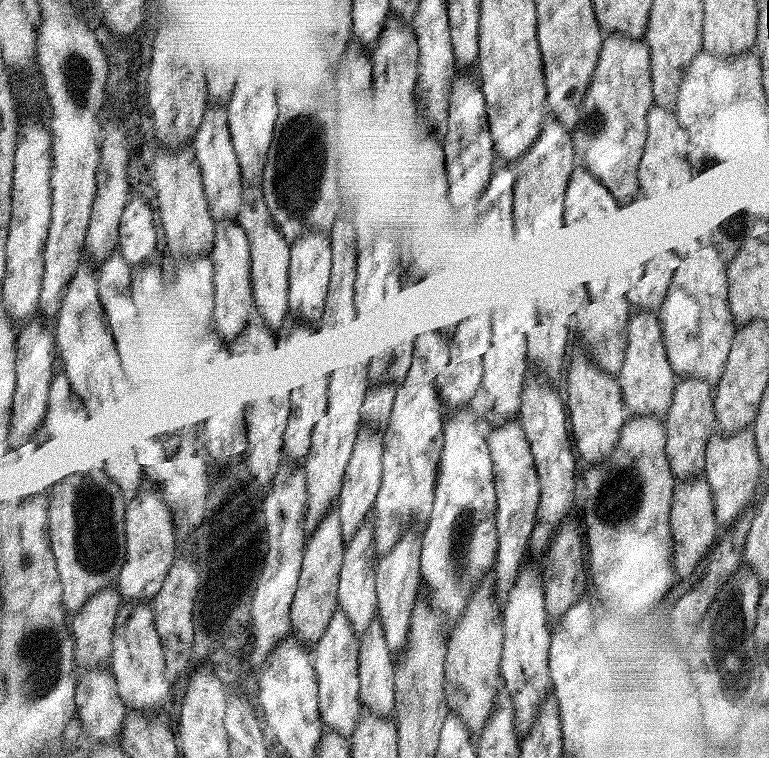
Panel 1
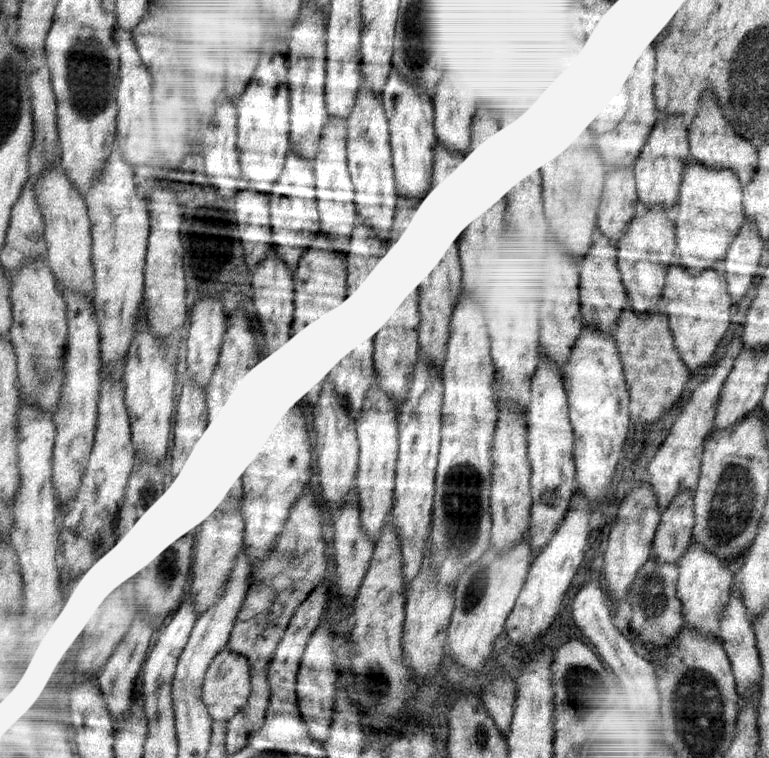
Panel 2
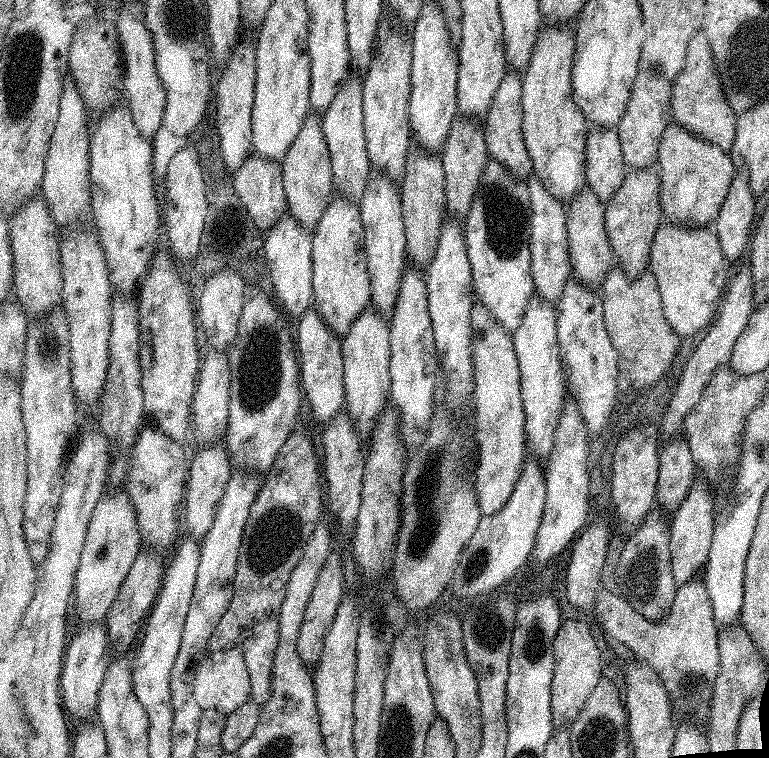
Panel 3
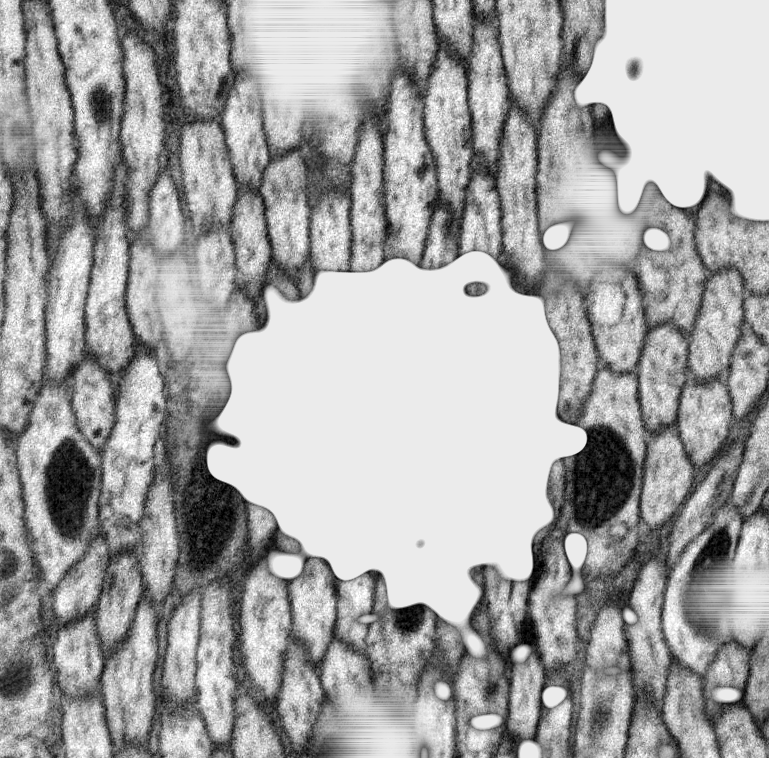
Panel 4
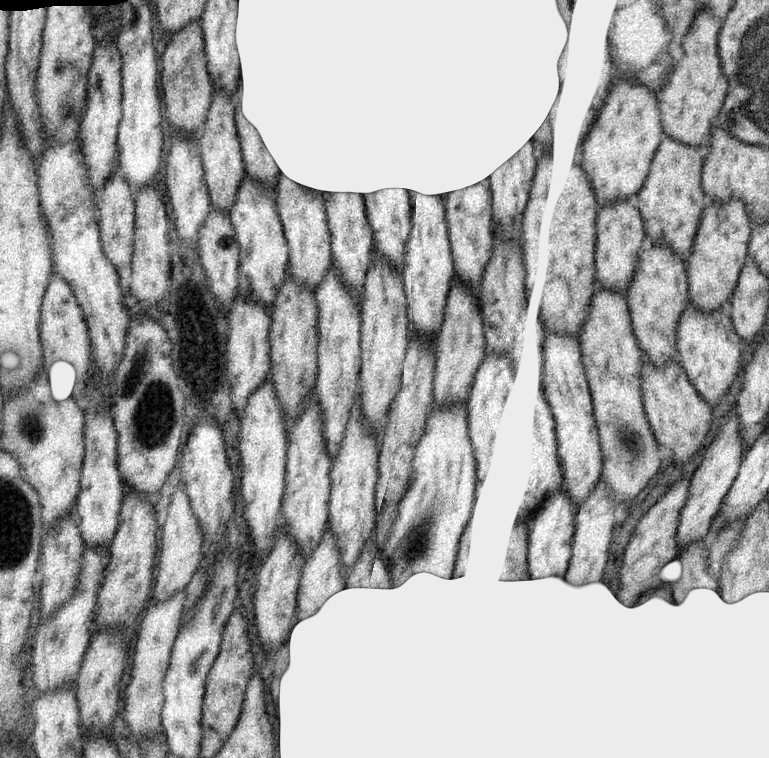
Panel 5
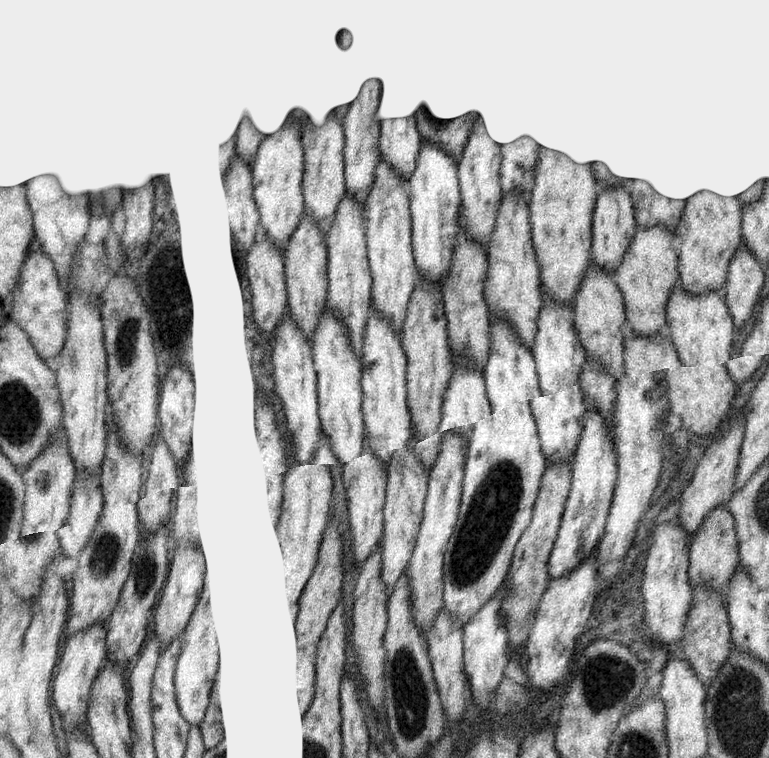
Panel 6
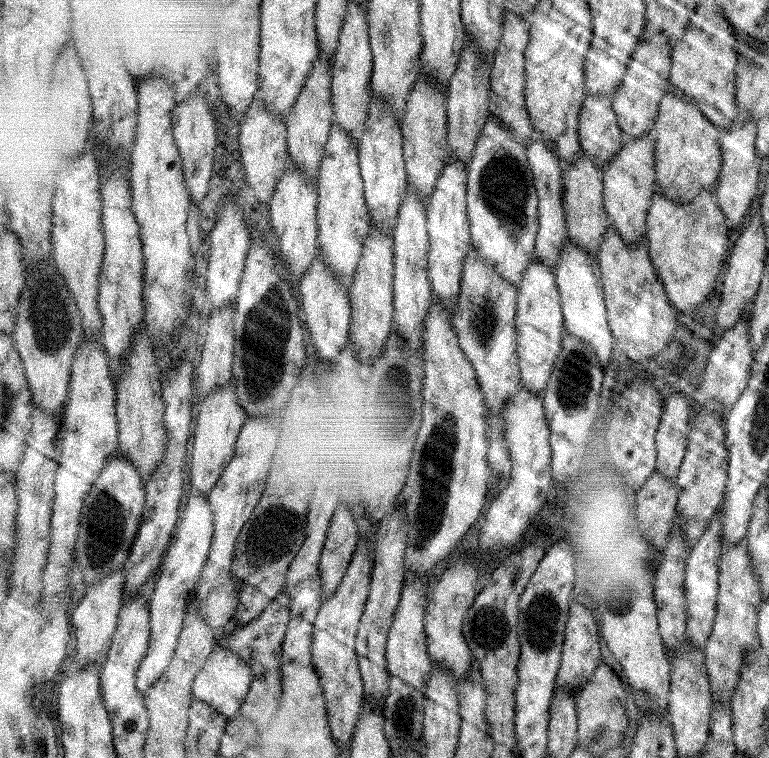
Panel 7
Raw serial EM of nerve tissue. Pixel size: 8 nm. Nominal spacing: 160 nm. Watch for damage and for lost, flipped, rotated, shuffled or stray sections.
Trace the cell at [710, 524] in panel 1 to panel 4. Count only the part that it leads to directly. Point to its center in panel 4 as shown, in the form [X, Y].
[670, 473]

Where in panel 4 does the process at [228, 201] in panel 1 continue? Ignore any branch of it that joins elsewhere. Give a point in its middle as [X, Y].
[243, 122]

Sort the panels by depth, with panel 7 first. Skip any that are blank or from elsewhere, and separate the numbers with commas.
7, 3, 2, 6, 5, 4, 1

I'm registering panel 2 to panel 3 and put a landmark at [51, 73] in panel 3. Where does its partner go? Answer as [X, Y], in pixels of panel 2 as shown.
[37, 60]

